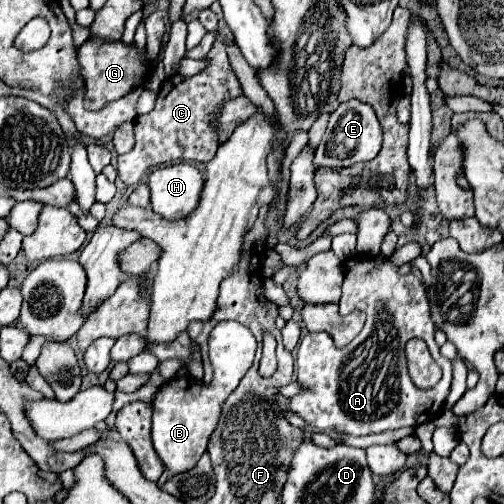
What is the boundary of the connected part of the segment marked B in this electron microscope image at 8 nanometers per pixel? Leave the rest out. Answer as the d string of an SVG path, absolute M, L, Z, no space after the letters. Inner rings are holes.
M221 322L221 324L217 324L213 328L211 336L209 336L209 356L211 356L211 364L213 364L213 380L211 380L211 384L203 384L203 382L197 382L193 378L171 378L157 392L157 396L153 400L153 430L151 430L151 438L153 438L153 448L155 448L157 456L161 458L163 466L171 474L187 472L203 456L203 452L207 450L207 440L209 440L213 428L217 426L221 404L223 404L225 396L229 396L229 392L233 392L233 386L239 384L239 378L245 376L245 372L253 364L255 348L257 348L255 336L251 334L251 330L247 326L243 326L239 322Z

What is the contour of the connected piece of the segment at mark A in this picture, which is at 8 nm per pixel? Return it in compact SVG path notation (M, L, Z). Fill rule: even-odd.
M353 256L345 262L347 276L343 282L343 296L339 302L339 314L347 316L351 312L365 312L367 322L361 334L347 344L345 348L335 348L331 334L327 332L309 332L297 350L297 380L307 390L299 396L291 398L291 412L297 412L311 428L319 432L331 432L331 430L343 430L353 436L365 436L365 434L377 434L385 430L397 430L405 426L421 426L425 422L431 422L437 412L441 412L445 398L451 388L451 362L439 354L439 346L433 340L435 324L431 322L429 314L429 302L425 288L421 280L413 274L399 276L397 270L391 266L389 260L385 260L381 266L373 266L373 260L365 260L359 256ZM411 338L421 338L427 342L435 362L443 370L443 378L429 390L417 390L417 386L411 382L407 374L407 362L405 362L405 344Z

